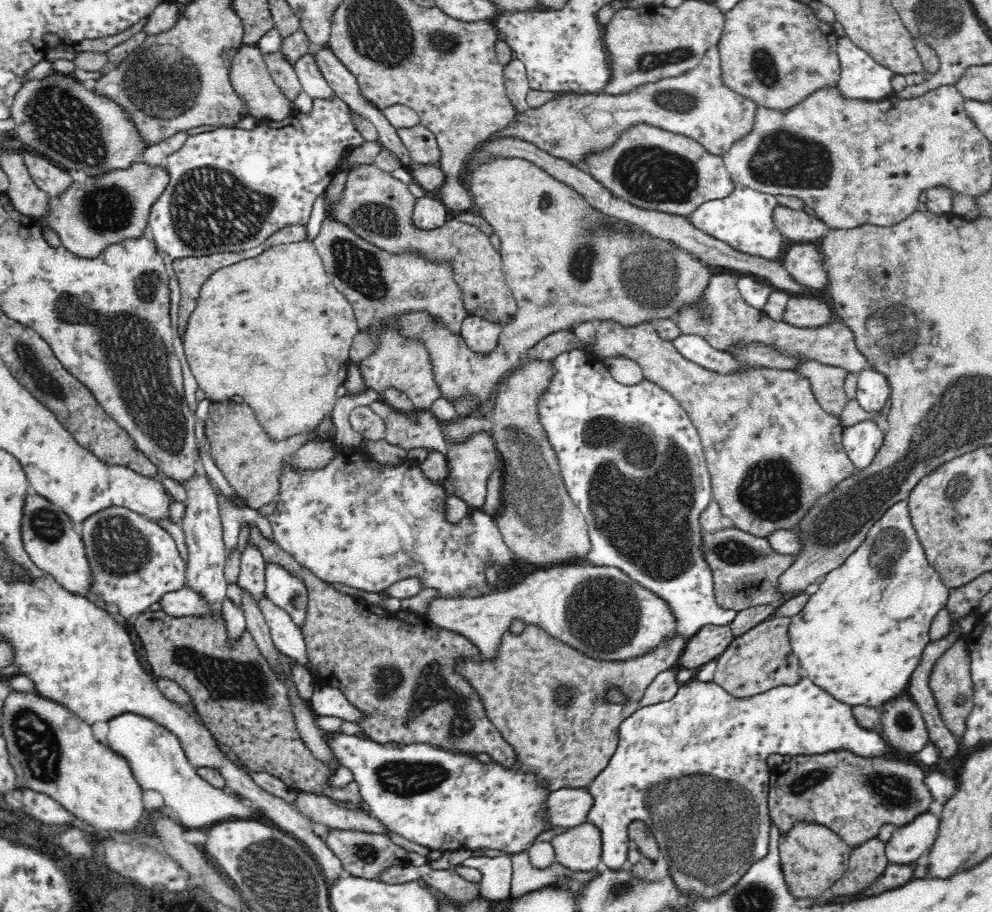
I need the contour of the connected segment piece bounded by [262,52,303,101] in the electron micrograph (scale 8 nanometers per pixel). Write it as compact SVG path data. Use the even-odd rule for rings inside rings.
M280 52L272 54L262 54L264 62L270 71L273 81L279 86L282 95L286 99L294 101L303 92L303 86L300 85L294 66L288 63Z

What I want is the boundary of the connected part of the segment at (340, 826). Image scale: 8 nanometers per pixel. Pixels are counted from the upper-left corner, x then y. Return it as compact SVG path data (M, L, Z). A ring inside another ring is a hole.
M302 792L296 796L292 806L297 812L307 816L317 829L357 830L388 837L387 827L382 821L368 813L343 808L327 796Z

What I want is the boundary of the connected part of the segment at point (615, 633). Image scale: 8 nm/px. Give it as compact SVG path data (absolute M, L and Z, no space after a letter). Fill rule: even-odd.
M583 563L540 568L520 583L478 597L434 598L426 616L433 625L471 640L485 658L498 656L498 644L514 620L545 630L590 658L630 660L676 636L676 617L661 596L615 567Z

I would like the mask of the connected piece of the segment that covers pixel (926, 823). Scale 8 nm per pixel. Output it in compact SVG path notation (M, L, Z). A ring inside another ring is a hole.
M930 812L918 815L908 824L897 827L892 837L885 843L885 853L892 864L913 864L928 850L932 849L938 837L940 819Z

